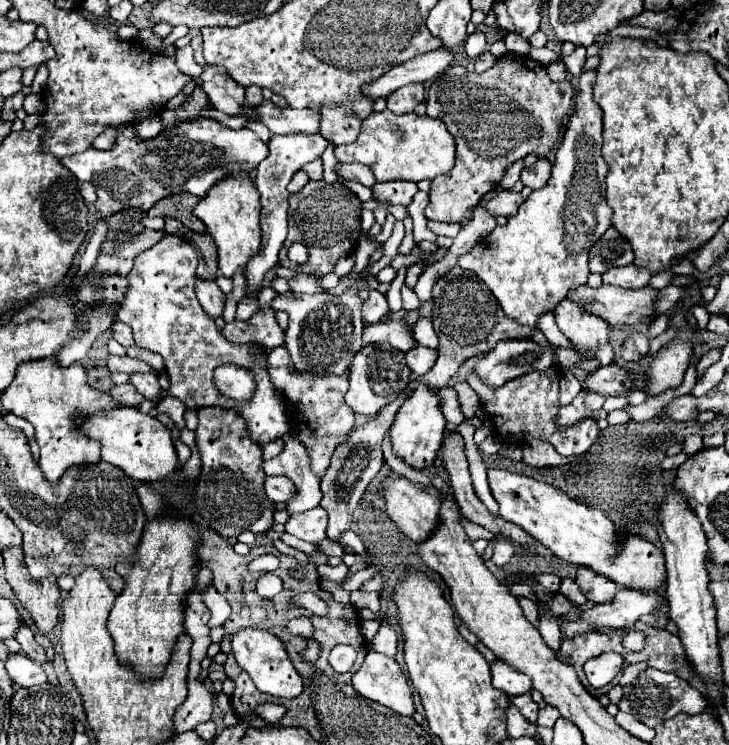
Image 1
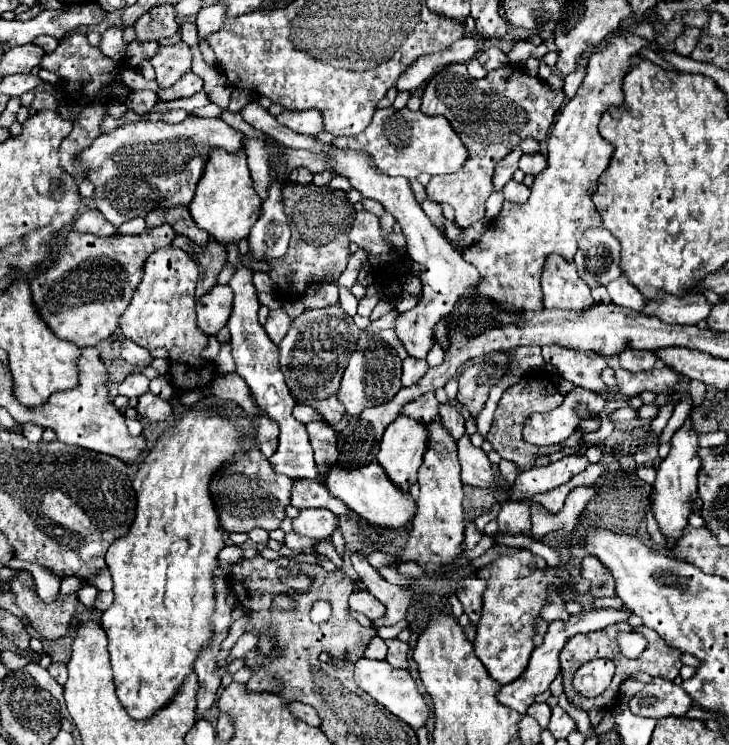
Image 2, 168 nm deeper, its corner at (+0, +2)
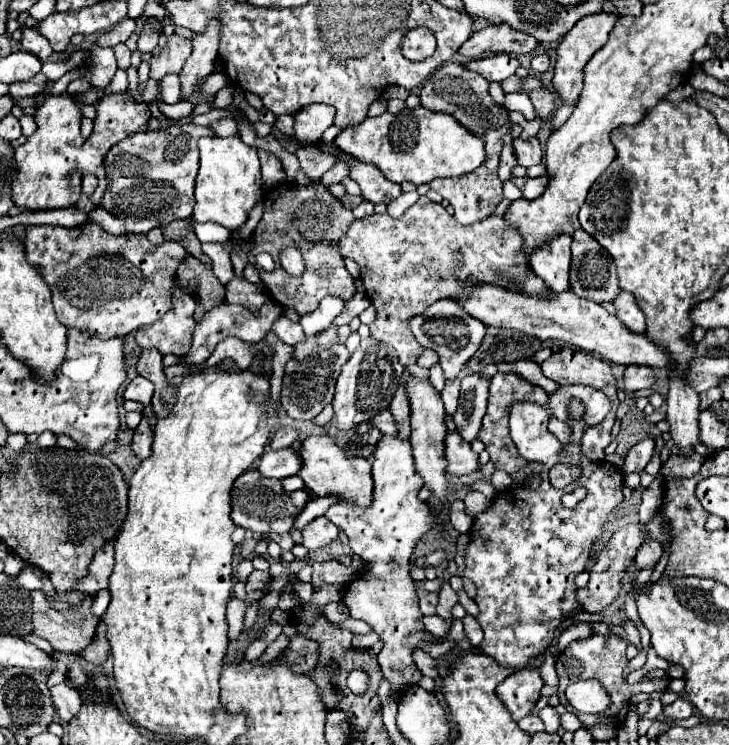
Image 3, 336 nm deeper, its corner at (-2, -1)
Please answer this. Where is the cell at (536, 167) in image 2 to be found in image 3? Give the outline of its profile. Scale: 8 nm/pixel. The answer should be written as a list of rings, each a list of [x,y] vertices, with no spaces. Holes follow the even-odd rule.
[[[515,138],[513,140],[513,148],[515,148],[515,156],[517,156],[517,162],[523,166],[523,168],[529,168],[529,166],[535,166],[535,164],[541,164],[543,160],[543,150],[539,146],[539,140],[521,140],[521,138]]]

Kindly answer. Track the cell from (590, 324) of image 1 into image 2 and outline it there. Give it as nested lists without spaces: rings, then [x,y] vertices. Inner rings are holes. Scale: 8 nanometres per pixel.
[[[549,255],[541,277],[543,307],[545,309],[575,309],[583,311],[595,305],[591,289],[579,279],[575,263]]]

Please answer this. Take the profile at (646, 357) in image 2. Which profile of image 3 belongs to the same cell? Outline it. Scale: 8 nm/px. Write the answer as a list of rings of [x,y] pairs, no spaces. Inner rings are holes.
[[[631,364],[625,368],[625,392],[637,392],[637,390],[643,390],[643,388],[651,388],[655,384],[655,374],[653,374],[653,368],[649,366],[637,366],[637,364]]]

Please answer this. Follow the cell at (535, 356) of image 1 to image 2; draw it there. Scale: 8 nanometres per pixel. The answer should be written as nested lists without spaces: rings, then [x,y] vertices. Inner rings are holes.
[[[493,353],[491,357],[485,357],[485,361],[467,367],[461,373],[457,401],[471,413],[473,419],[483,409],[489,389],[507,371],[507,361],[509,361],[509,353]]]

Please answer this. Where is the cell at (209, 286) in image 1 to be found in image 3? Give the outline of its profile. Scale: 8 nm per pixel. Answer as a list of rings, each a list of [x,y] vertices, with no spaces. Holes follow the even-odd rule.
[[[269,300],[269,302],[265,302],[265,308],[263,308],[263,310],[265,310],[265,312],[261,312],[261,318],[257,318],[257,316],[253,316],[247,308],[243,308],[243,306],[239,306],[239,304],[221,302],[219,306],[211,308],[211,310],[197,322],[197,326],[195,326],[193,346],[191,346],[189,354],[185,356],[185,362],[187,362],[187,364],[201,364],[201,362],[205,362],[205,360],[211,356],[211,352],[215,350],[215,346],[217,346],[221,340],[225,340],[227,336],[235,336],[235,338],[241,338],[241,340],[245,340],[245,342],[259,342],[259,340],[263,340],[263,336],[271,330],[271,322],[281,314],[283,308],[281,308],[275,300]]]

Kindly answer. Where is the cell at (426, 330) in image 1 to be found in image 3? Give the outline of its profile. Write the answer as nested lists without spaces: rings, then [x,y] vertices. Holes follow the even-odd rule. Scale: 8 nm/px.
[[[435,364],[435,366],[429,368],[429,380],[431,380],[431,384],[435,386],[437,392],[443,390],[443,386],[445,386],[445,378],[443,378],[443,370],[441,370],[439,364]]]

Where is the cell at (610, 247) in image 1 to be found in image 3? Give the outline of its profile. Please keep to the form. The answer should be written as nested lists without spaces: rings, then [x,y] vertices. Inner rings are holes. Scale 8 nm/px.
[[[575,230],[573,234],[573,244],[571,244],[573,260],[571,260],[571,290],[579,298],[593,300],[597,304],[601,302],[611,302],[619,294],[619,282],[615,274],[615,262],[611,254],[585,230]]]

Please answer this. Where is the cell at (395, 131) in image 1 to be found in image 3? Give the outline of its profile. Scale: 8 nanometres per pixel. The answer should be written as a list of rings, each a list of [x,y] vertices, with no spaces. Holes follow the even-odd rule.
[[[419,106],[417,110],[405,108],[399,114],[385,112],[377,118],[365,118],[359,128],[343,130],[335,138],[335,146],[343,152],[375,164],[389,182],[425,184],[433,178],[457,178],[473,172],[485,160],[483,138],[467,132],[449,114],[435,114]]]

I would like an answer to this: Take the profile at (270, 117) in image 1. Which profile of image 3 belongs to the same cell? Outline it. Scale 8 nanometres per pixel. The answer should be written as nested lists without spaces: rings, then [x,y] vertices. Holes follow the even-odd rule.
[[[311,104],[299,110],[295,118],[295,138],[301,142],[317,142],[323,132],[333,124],[335,108],[327,104]]]

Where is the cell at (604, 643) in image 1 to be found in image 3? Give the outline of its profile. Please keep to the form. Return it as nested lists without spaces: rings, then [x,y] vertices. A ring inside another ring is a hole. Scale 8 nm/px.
[[[593,634],[593,636],[589,636],[589,638],[583,638],[583,640],[575,640],[575,642],[571,642],[571,646],[567,646],[567,648],[561,652],[559,662],[557,662],[557,666],[555,666],[555,668],[557,668],[557,676],[559,676],[559,700],[561,700],[561,704],[563,704],[569,712],[577,714],[579,720],[581,720],[585,726],[591,726],[591,724],[603,724],[603,722],[605,722],[605,716],[607,716],[607,724],[619,726],[619,724],[623,722],[625,714],[627,714],[625,710],[627,710],[627,706],[629,706],[631,696],[639,694],[639,692],[657,692],[657,690],[667,690],[667,686],[669,686],[669,682],[671,682],[671,678],[669,678],[667,674],[665,674],[665,676],[657,676],[657,678],[653,678],[653,676],[649,676],[649,674],[643,674],[635,684],[629,684],[627,678],[623,678],[623,672],[625,672],[627,666],[629,666],[629,658],[625,656],[625,650],[627,650],[627,640],[625,640],[625,638],[619,638],[617,634],[609,634],[607,638],[605,638],[603,634]],[[579,678],[599,678],[599,680],[603,682],[607,694],[611,696],[611,710],[605,710],[605,714],[601,714],[601,716],[591,716],[591,714],[581,714],[581,712],[571,710],[571,708],[569,708],[569,702],[567,702],[567,698],[565,698],[563,692],[565,692],[565,688],[567,688],[573,680],[579,680]]]

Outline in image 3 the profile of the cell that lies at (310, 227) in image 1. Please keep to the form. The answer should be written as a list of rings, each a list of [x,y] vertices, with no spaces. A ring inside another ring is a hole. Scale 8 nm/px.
[[[321,184],[287,186],[287,190],[289,192],[281,194],[281,204],[277,204],[277,194],[269,194],[265,198],[265,212],[255,230],[255,246],[249,252],[249,262],[255,264],[255,256],[259,252],[269,252],[275,260],[275,270],[269,274],[261,270],[265,288],[281,306],[295,308],[295,312],[303,316],[307,312],[313,312],[319,300],[325,296],[339,296],[343,300],[349,300],[355,294],[355,280],[347,272],[343,256],[339,252],[339,238],[349,230],[355,218],[353,210],[341,204],[341,200]],[[287,246],[301,250],[305,262],[305,270],[301,276],[287,274],[287,270],[279,264],[279,252]]]

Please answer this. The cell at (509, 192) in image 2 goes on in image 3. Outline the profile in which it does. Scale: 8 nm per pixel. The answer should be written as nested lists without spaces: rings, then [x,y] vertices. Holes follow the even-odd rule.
[[[541,176],[541,178],[511,178],[511,182],[523,192],[523,198],[527,200],[535,200],[543,194],[545,186],[547,186],[547,176]]]

